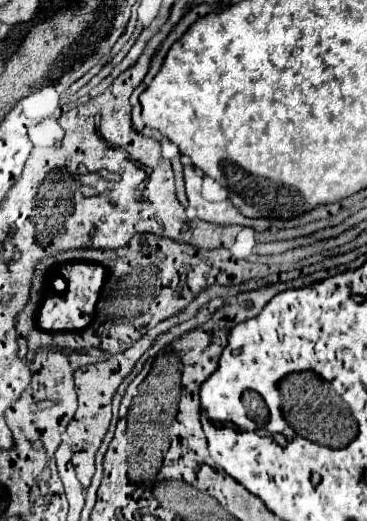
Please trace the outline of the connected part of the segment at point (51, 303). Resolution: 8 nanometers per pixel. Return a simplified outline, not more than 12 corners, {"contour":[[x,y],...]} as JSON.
{"contour":[[59,264],[67,280],[49,292],[35,322],[51,332],[81,330],[93,318],[105,268]]}

